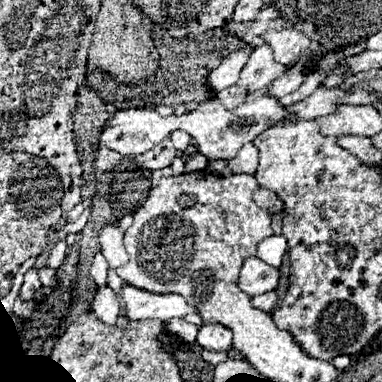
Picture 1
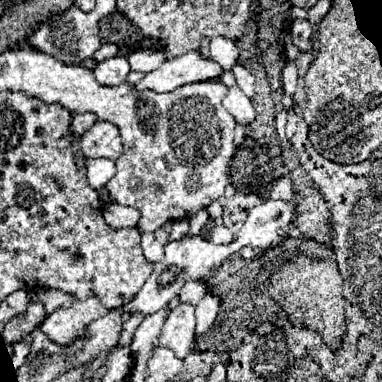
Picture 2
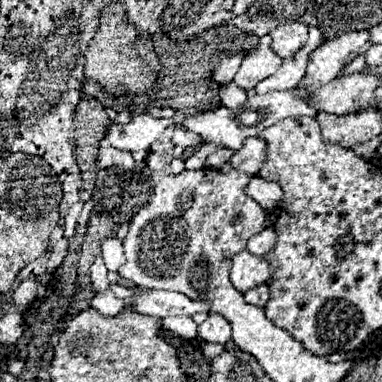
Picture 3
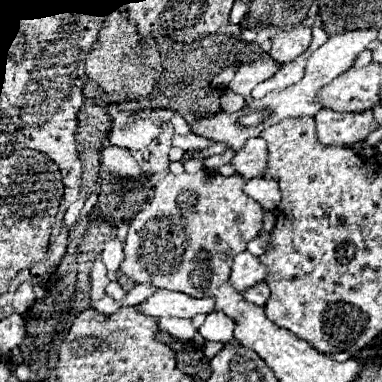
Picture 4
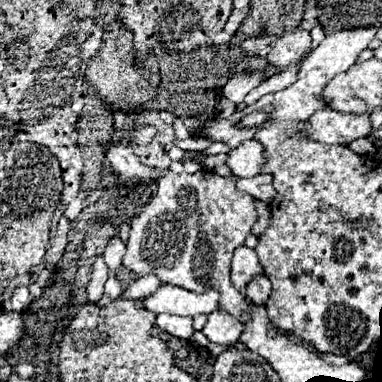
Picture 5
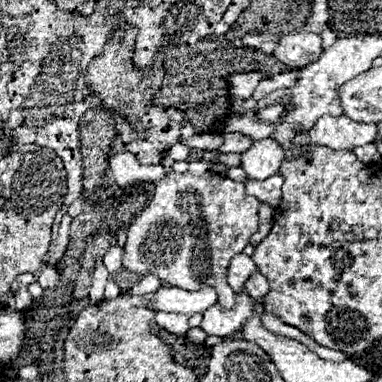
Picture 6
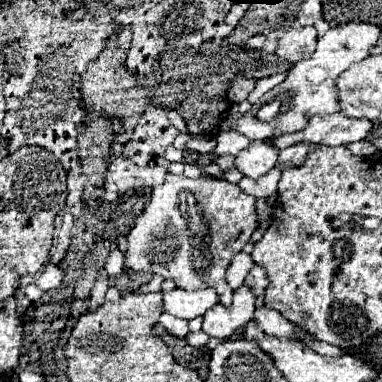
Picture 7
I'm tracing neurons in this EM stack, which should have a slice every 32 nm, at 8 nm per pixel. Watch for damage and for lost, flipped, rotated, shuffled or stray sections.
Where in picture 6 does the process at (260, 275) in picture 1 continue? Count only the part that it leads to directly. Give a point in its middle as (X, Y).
(242, 268)

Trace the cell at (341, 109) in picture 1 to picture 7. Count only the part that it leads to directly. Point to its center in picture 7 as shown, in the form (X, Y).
(331, 130)

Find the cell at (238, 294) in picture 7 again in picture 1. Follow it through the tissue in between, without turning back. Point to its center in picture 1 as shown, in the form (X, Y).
(215, 338)

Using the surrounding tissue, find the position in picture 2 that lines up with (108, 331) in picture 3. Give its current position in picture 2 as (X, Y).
(210, 25)

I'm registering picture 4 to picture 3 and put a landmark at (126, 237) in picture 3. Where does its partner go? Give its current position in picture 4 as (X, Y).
(127, 234)

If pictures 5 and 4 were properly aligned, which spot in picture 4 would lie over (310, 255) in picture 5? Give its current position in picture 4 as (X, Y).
(311, 257)

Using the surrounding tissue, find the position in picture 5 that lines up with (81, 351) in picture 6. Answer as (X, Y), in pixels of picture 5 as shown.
(79, 349)

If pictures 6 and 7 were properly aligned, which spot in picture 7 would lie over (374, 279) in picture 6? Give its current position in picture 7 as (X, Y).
(375, 270)

